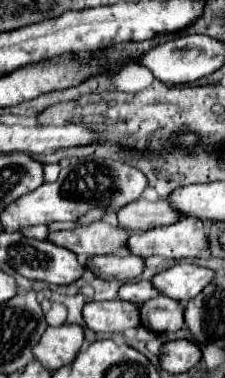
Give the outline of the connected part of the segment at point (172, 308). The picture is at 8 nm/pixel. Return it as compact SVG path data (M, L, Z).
M156 296L138 306L140 324L156 334L176 332L182 328L182 306L168 296Z

